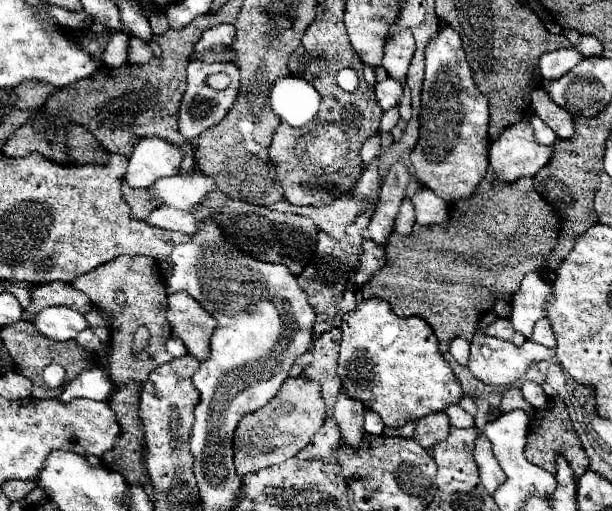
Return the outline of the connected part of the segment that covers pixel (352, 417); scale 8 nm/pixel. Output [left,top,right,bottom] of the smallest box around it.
[334,391,364,449]

